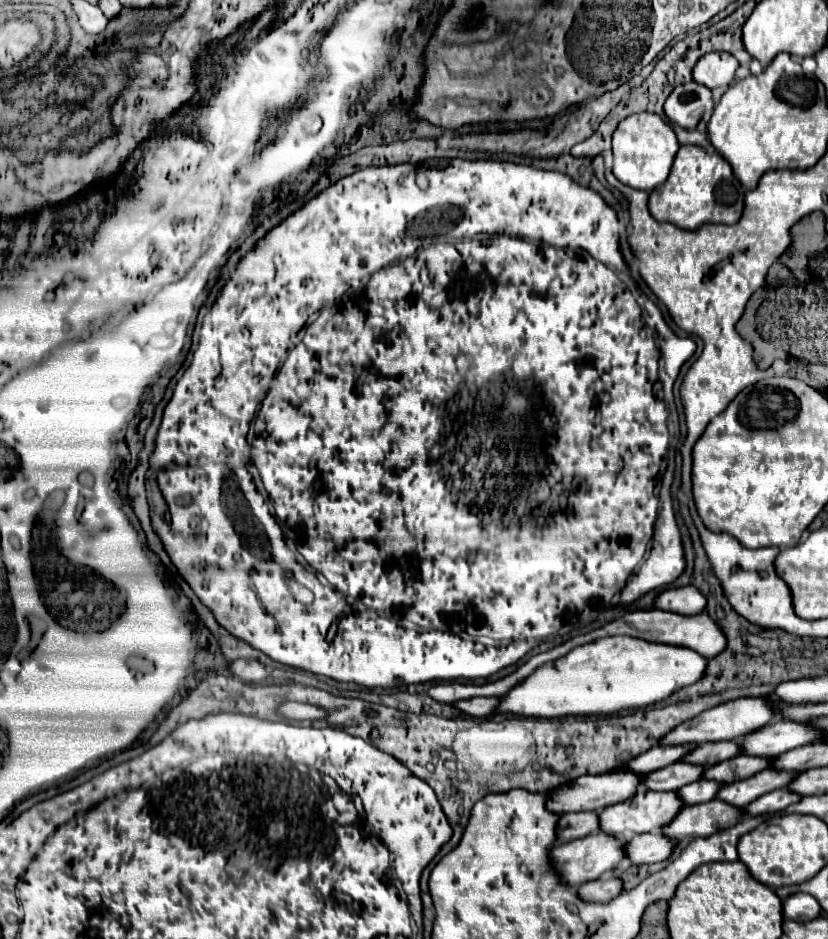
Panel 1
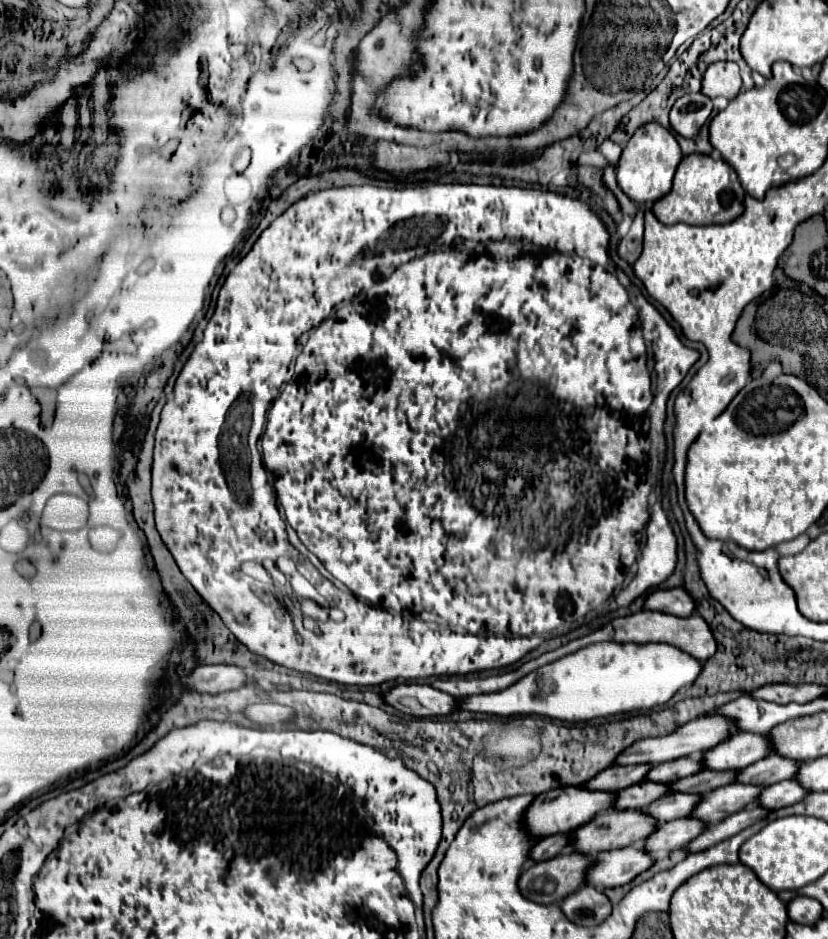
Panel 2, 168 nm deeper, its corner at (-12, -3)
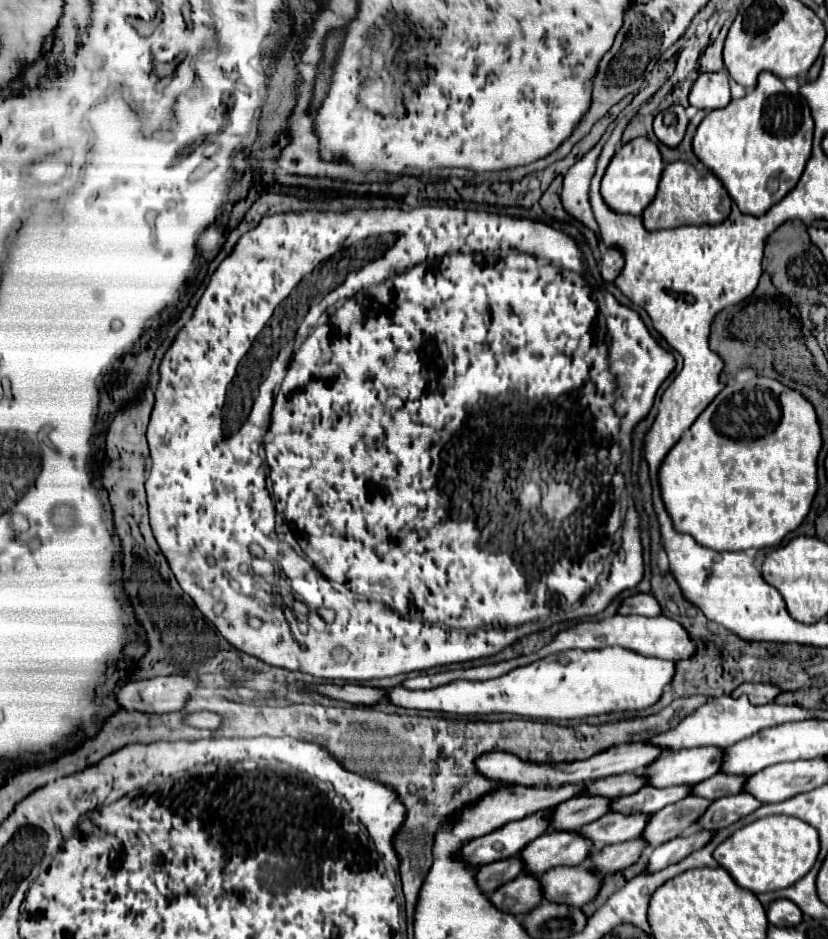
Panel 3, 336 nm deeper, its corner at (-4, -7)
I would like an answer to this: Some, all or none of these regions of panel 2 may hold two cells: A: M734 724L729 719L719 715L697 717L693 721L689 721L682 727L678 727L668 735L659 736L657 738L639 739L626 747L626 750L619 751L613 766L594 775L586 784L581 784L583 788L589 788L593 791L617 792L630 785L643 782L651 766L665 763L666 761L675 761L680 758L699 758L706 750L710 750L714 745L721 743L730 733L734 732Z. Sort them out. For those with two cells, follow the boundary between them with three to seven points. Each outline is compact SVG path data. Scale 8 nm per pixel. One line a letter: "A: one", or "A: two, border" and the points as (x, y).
A: two, border (651, 765), (640, 763), (615, 764), (613, 766)

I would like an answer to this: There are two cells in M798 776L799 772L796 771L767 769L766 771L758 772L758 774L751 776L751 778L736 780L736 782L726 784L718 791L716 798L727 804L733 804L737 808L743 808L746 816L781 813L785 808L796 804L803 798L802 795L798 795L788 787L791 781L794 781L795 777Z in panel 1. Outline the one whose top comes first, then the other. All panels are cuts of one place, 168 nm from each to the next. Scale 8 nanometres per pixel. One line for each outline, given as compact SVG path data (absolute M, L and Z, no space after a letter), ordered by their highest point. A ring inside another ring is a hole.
M767 769L758 772L751 778L726 784L718 791L716 798L744 809L754 800L758 800L758 797L765 796L768 792L787 788L791 781L794 781L795 777L798 776L799 772L796 771Z
M789 787L776 789L773 792L768 792L765 796L758 797L758 800L751 802L751 804L744 808L744 813L746 816L781 813L785 808L799 802L801 798L803 798L802 795L791 791Z

